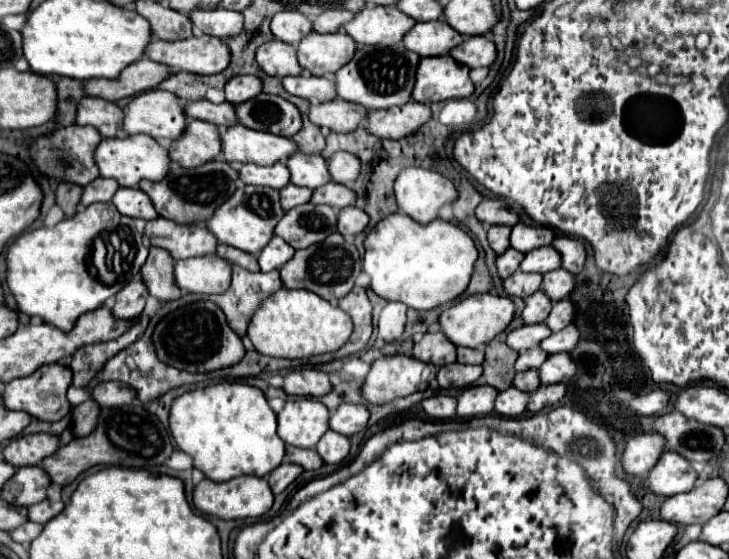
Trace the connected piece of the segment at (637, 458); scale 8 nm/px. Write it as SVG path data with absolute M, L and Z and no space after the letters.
M655 432L633 436L621 454L621 468L627 474L643 476L649 472L649 468L655 466L655 460L659 460L659 452L665 450L663 438L655 436Z

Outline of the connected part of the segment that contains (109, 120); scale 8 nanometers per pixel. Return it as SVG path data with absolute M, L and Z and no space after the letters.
M81 98L77 104L77 118L75 124L79 126L93 126L99 130L101 136L113 138L119 134L119 120L123 118L123 110L101 98Z

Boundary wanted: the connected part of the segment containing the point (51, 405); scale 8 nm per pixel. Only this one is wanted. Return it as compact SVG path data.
M45 364L29 376L7 382L3 390L3 406L9 410L23 410L29 416L35 416L45 422L57 422L71 410L71 404L65 398L69 386L71 386L71 370L67 366Z

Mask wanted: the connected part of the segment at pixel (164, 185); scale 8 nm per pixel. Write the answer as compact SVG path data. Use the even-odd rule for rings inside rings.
M211 160L197 168L183 168L171 162L169 174L161 182L141 180L139 188L151 198L159 216L175 220L177 224L185 224L185 222L197 224L207 220L207 216L211 216L211 212L221 204L221 200L225 200L227 196L231 196L231 192L235 192L237 176L239 174L223 160Z

